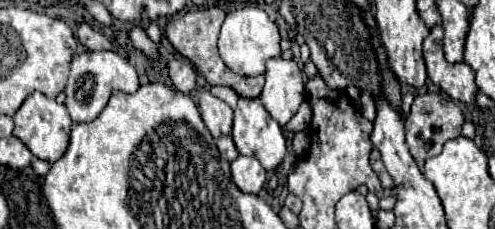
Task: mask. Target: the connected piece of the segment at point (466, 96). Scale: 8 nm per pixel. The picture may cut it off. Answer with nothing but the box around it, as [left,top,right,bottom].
[423,25,477,103]

